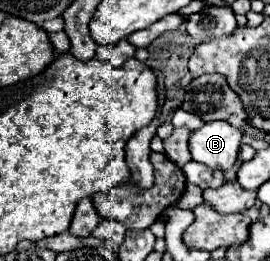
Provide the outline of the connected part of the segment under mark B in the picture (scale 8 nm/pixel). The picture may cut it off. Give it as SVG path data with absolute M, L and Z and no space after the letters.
M225 121L205 123L189 137L191 159L207 165L209 169L227 171L237 159L241 137L243 133Z

